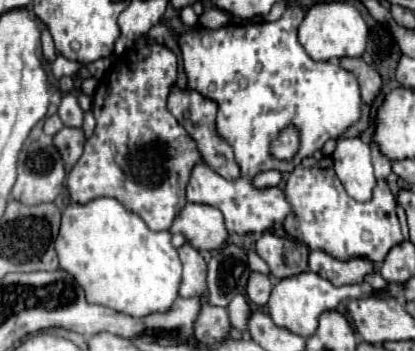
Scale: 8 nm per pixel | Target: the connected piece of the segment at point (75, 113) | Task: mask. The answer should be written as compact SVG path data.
M65 94L59 104L59 118L69 128L81 128L83 124L83 110L77 104L77 98L73 94Z

